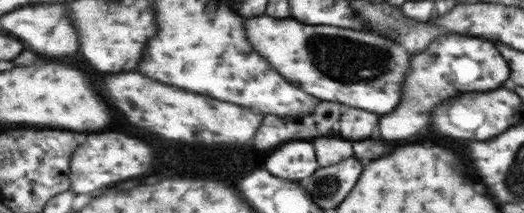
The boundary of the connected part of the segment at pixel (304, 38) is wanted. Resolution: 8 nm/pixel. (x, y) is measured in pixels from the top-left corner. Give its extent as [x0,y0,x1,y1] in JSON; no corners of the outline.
[244,16,412,114]

